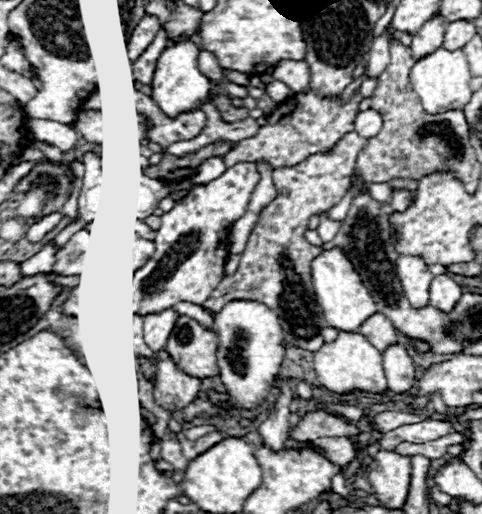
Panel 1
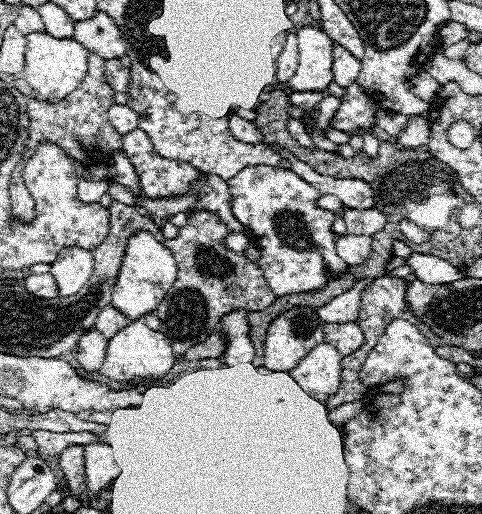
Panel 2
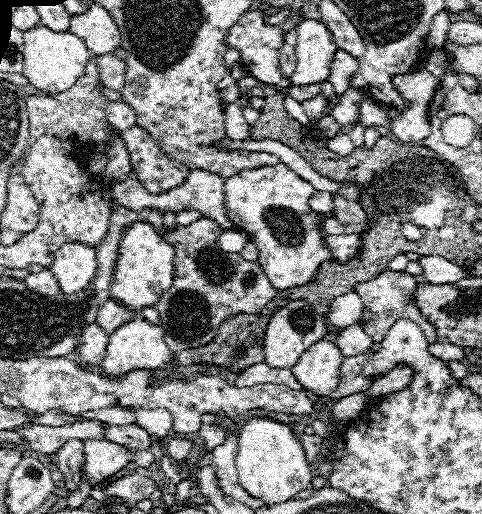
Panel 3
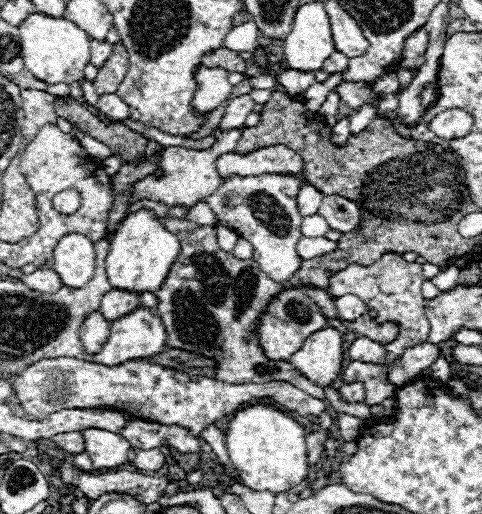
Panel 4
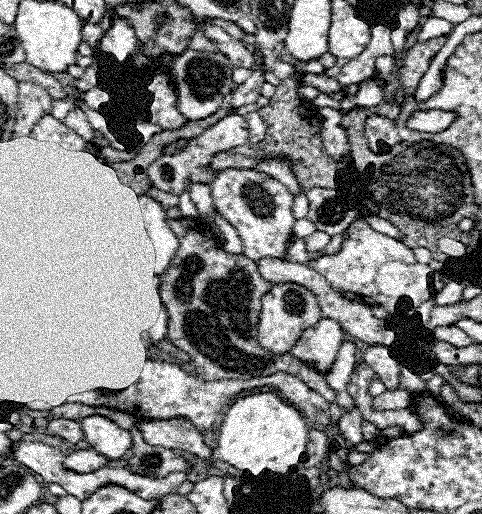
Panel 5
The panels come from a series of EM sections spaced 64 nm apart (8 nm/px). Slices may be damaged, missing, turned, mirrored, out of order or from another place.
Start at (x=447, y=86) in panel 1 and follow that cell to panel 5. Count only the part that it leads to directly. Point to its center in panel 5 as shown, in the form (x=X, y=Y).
(x=50, y=34)

